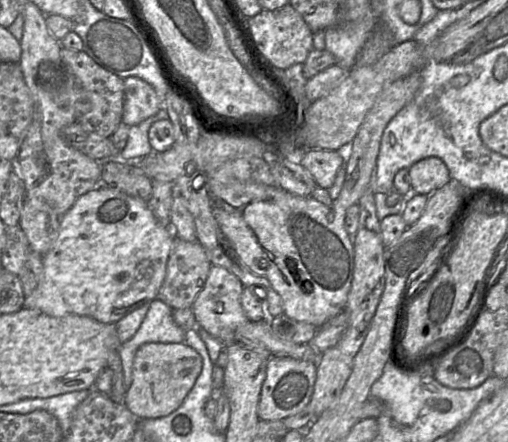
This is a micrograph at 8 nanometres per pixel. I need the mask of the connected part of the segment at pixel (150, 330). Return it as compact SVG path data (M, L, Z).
M161 299L150 302L149 310L135 335L118 350L125 391L132 384L132 369L137 350L147 343L185 343L185 333L173 319L173 309Z

